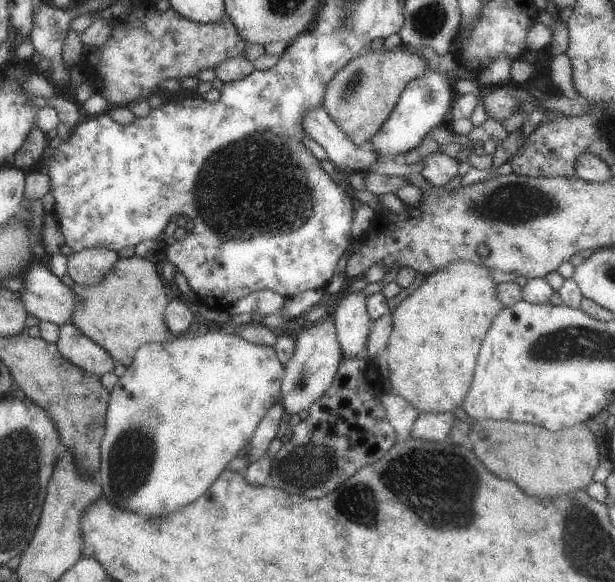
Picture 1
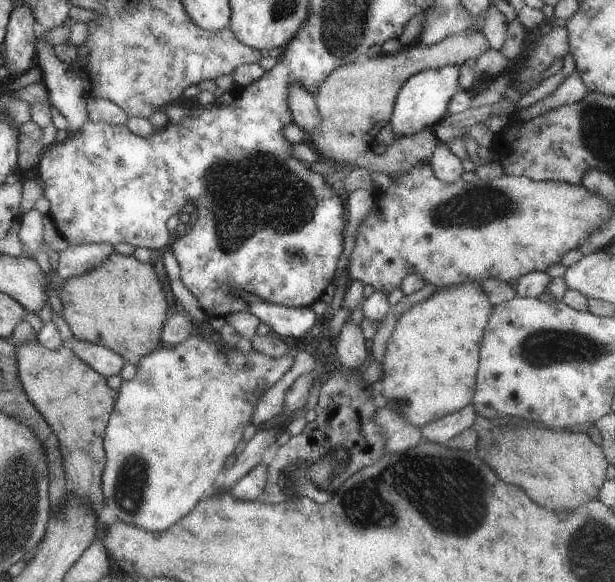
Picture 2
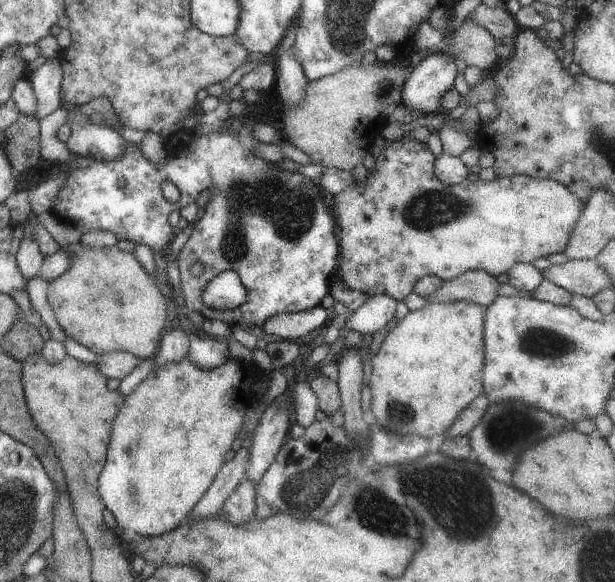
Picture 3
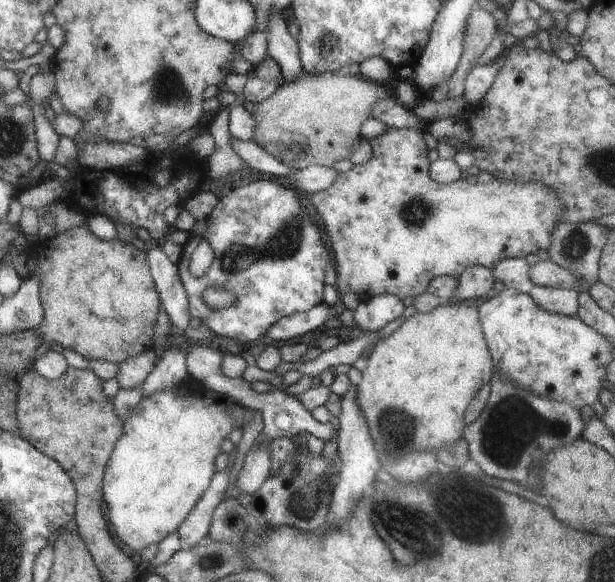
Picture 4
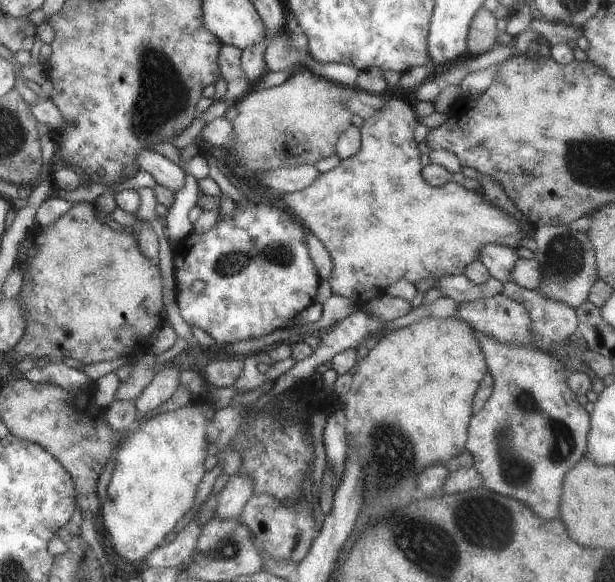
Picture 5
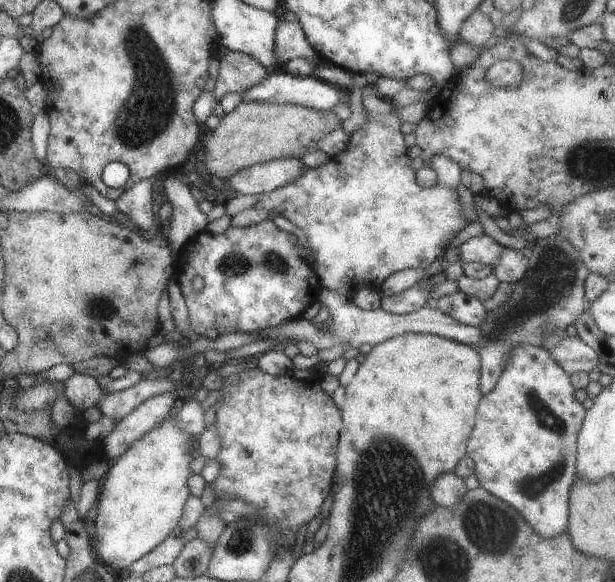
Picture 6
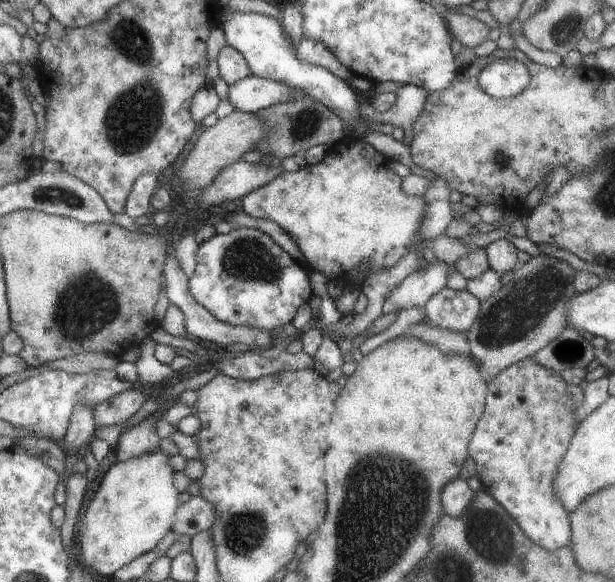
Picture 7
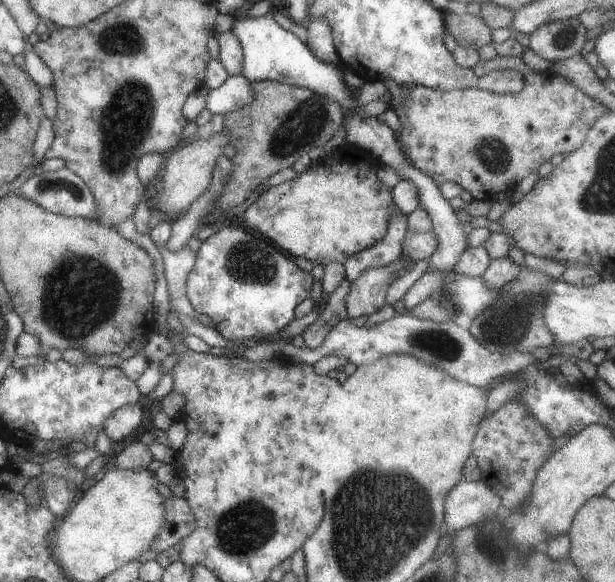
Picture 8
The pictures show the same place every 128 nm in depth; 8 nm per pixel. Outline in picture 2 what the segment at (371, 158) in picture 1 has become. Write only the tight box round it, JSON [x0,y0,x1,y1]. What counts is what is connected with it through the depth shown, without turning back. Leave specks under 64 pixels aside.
[286,84,319,132]

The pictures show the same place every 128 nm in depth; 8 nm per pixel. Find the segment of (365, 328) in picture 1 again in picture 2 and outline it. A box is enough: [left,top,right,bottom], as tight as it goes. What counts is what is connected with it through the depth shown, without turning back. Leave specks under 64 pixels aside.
[333,319,369,370]

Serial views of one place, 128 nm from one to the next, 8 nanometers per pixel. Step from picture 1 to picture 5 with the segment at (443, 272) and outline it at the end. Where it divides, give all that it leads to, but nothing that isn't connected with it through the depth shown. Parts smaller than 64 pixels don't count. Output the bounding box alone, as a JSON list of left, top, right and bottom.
[342,316,487,526]

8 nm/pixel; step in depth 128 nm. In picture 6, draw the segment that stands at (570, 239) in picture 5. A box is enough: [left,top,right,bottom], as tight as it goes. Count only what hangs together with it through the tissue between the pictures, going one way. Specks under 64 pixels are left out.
[473,233,589,396]

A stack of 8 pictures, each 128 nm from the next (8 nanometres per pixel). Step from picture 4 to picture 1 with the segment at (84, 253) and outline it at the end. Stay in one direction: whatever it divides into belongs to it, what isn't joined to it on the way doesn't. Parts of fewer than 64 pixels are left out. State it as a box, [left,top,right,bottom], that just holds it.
[70,257,172,366]

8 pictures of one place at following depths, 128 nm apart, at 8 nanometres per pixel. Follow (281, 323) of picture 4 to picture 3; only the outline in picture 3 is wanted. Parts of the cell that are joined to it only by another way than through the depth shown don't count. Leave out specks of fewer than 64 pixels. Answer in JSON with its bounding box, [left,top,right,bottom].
[260,303,331,341]

